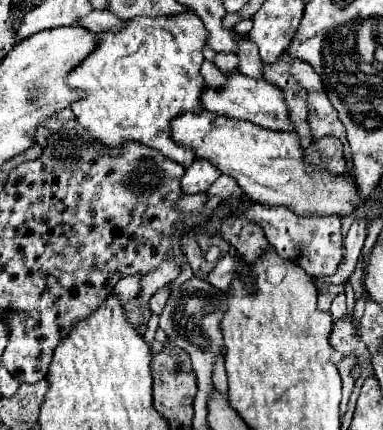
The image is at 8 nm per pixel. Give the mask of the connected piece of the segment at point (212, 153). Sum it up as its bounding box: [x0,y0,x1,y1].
[172,110,366,216]

